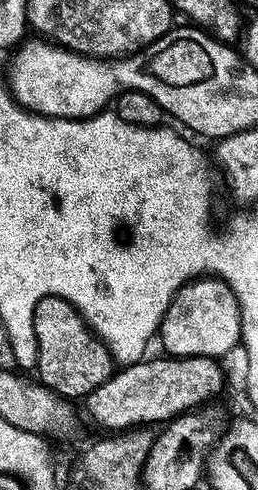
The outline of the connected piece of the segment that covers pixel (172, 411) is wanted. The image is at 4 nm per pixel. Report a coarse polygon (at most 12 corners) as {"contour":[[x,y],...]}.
{"contour":[[148,358],[87,396],[109,433],[166,425],[225,387],[211,358]]}

